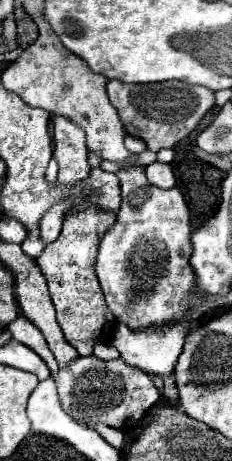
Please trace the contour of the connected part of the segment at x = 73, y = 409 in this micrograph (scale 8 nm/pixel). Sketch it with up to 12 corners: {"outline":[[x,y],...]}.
{"outline":[[76,357],[54,377],[78,423],[132,429],[160,399],[124,361]]}

